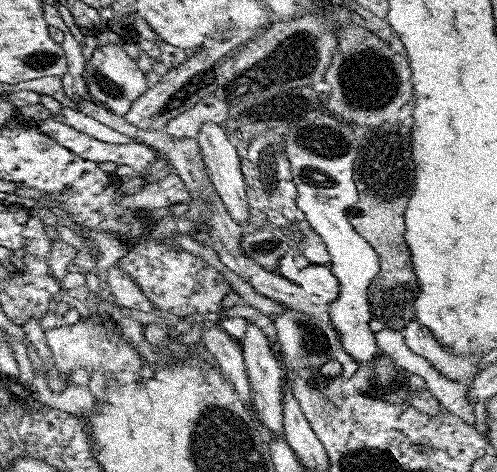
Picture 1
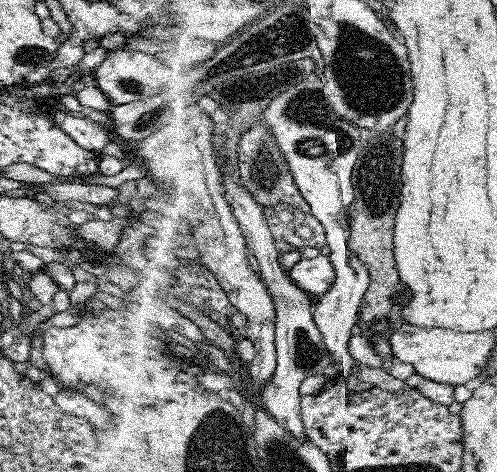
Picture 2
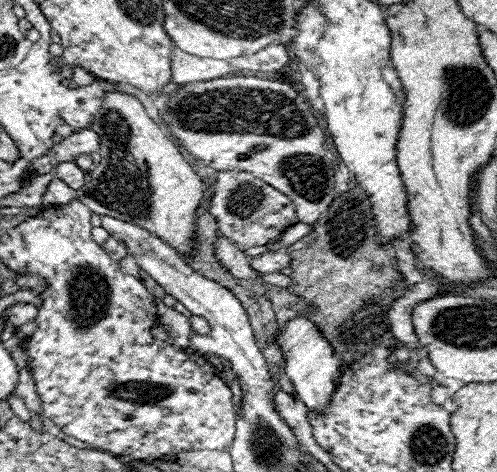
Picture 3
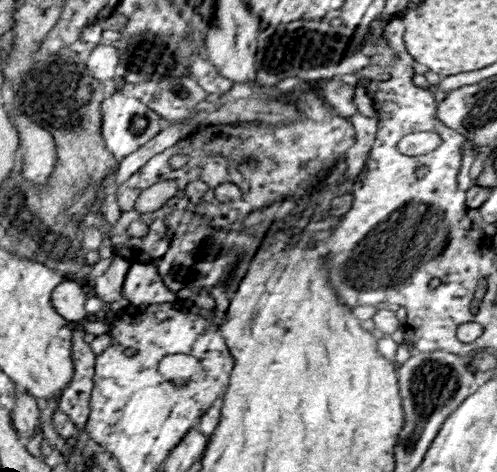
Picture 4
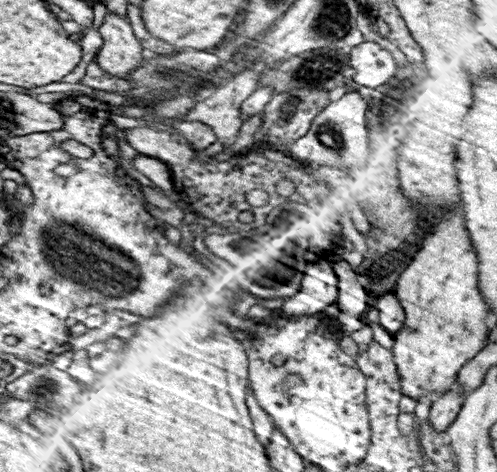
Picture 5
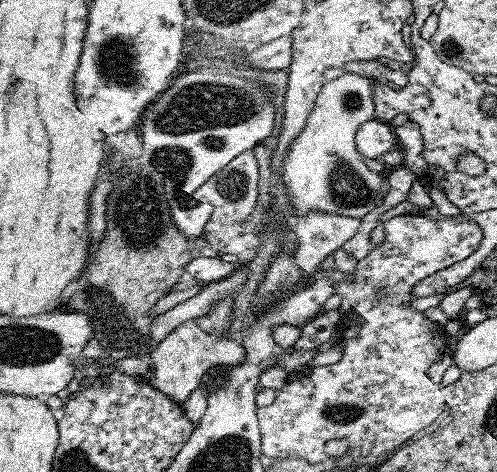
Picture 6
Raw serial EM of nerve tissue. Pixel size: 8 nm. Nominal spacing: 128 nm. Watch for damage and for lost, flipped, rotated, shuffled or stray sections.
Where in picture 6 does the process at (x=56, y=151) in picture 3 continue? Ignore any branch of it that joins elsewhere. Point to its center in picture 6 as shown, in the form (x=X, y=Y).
(x=377, y=137)

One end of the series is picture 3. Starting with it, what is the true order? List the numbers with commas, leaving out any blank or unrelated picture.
3, 6, 2, 1, 5, 4

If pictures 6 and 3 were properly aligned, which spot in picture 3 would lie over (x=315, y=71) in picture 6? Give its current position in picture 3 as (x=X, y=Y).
(x=148, y=84)

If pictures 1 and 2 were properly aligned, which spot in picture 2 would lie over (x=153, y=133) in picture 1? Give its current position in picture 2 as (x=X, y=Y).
(x=158, y=124)

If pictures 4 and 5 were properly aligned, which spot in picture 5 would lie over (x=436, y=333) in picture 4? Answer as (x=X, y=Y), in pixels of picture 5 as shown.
(x=40, y=343)

